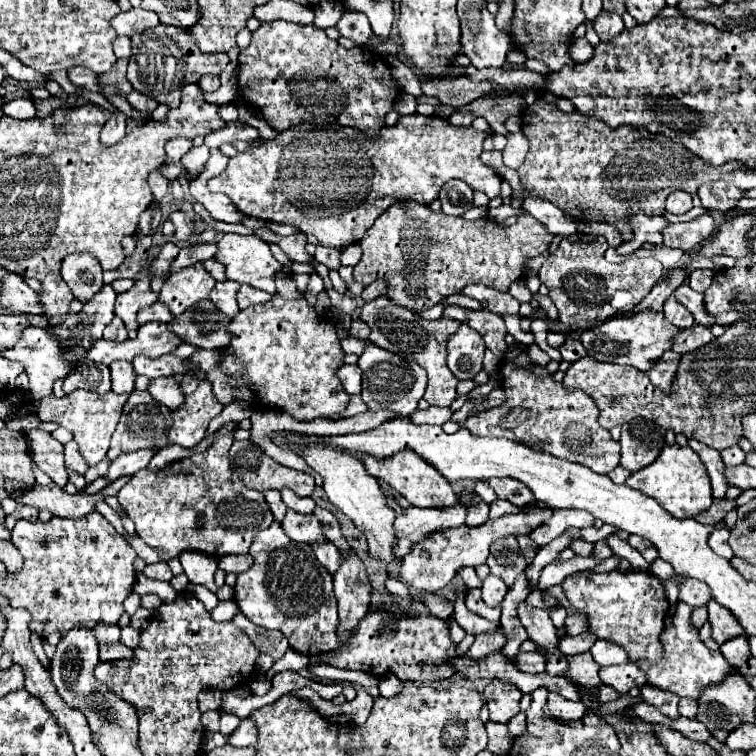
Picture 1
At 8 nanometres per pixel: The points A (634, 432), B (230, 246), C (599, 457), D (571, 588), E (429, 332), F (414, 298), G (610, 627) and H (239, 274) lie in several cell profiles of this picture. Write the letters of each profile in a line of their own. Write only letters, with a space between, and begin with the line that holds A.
A
B H
C
D G
E
F

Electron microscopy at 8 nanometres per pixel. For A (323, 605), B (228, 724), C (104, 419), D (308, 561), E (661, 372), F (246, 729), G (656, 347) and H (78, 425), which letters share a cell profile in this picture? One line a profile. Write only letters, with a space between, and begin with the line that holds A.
A D
B
C H
E
F
G

